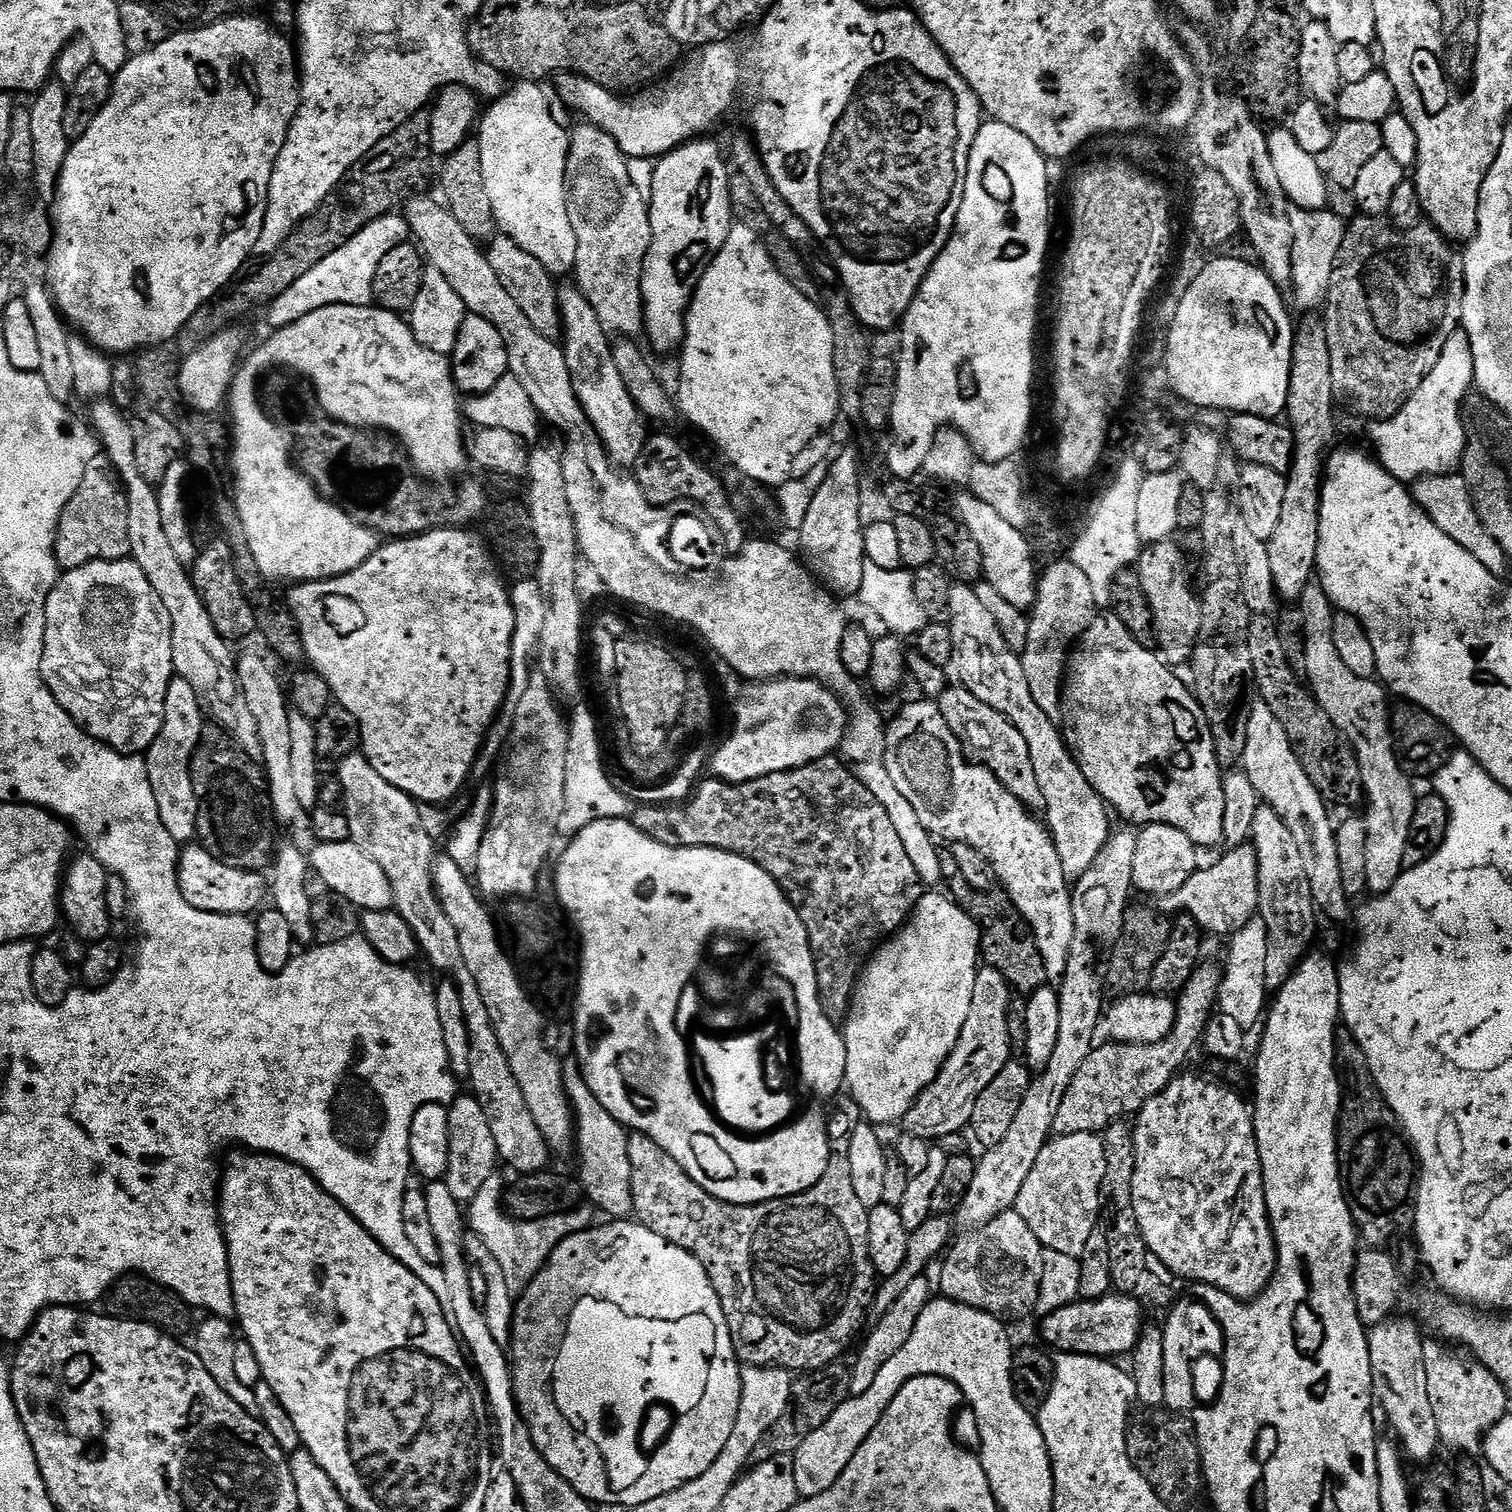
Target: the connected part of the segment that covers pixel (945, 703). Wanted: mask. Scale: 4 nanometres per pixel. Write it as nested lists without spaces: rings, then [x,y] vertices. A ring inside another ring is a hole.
[[[948,686],[938,699],[942,718],[946,718],[946,726],[960,743],[964,751],[975,763],[983,764],[998,778],[998,782],[1014,798],[1018,798],[1029,809],[1036,810],[1043,805],[1042,790],[1038,790],[1038,777],[1034,775],[1034,766],[1030,763],[1030,750],[1026,747],[1026,738],[1018,734],[1018,730],[998,710],[986,706],[970,690],[963,686]]]

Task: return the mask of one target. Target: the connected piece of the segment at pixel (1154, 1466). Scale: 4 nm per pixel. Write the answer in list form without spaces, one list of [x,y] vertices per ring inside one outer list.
[[[1184,1414],[1144,1415],[1148,1416],[1133,1415],[1128,1426],[1128,1453],[1132,1464],[1169,1509],[1188,1508],[1206,1488],[1196,1425]]]

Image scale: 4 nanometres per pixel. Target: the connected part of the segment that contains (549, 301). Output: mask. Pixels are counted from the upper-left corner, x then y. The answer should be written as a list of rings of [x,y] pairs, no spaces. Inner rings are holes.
[[[503,234],[492,237],[486,248],[486,255],[490,266],[494,266],[494,274],[498,274],[498,282],[502,282],[502,286],[506,286],[506,294],[510,294],[514,302],[518,302],[518,310],[526,314],[530,326],[534,326],[538,334],[559,341],[564,331],[564,323],[558,306],[558,284],[552,273],[546,270],[546,266],[542,266],[542,262],[538,262],[538,258],[526,254],[526,250],[519,248],[509,236]]]

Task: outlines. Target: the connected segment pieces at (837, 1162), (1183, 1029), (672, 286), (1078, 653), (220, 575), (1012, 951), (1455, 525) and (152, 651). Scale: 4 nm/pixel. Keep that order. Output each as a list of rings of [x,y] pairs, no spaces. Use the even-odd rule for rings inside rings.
[[[632,1132],[628,1137],[628,1149],[630,1150],[630,1174],[632,1175],[630,1190],[632,1191],[632,1210],[635,1219],[642,1226],[646,1226],[646,1230],[654,1230],[654,1234],[658,1234],[658,1238],[666,1238],[666,1242],[694,1254],[694,1258],[698,1258],[698,1262],[702,1262],[702,1266],[714,1286],[714,1294],[718,1294],[718,1298],[722,1302],[722,1310],[726,1314],[736,1359],[740,1361],[741,1365],[754,1368],[769,1366],[783,1368],[792,1374],[818,1372],[822,1368],[835,1365],[839,1361],[836,1359],[851,1346],[852,1339],[856,1335],[858,1335],[857,1337],[861,1335],[860,1327],[863,1326],[864,1319],[870,1316],[872,1299],[876,1297],[878,1287],[876,1271],[872,1268],[872,1259],[868,1253],[869,1208],[862,1206],[858,1194],[854,1194],[854,1182],[850,1179],[850,1158],[846,1154],[833,1154],[826,1166],[826,1174],[822,1174],[822,1178],[818,1178],[818,1182],[814,1182],[814,1186],[810,1186],[810,1190],[806,1190],[802,1194],[784,1196],[781,1200],[763,1200],[761,1204],[731,1204],[702,1190],[702,1186],[698,1186],[698,1182],[694,1182],[694,1178],[690,1178],[686,1174],[686,1170],[682,1170],[682,1166],[678,1166],[678,1162],[674,1162],[674,1158],[670,1158],[670,1154],[666,1154],[666,1150],[662,1150],[662,1146],[658,1146],[658,1142],[646,1138],[646,1134]]]
[[[1207,962],[1201,963],[1186,982],[1183,992],[1176,1000],[1176,1021],[1170,1034],[1157,1044],[1101,1043],[1093,1047],[1092,1053],[1082,1062],[1062,1106],[1058,1106],[1058,1118],[1054,1118],[1053,1133],[1057,1136],[1082,1134],[1083,1132],[1103,1133],[1123,1112],[1139,1113],[1144,1103],[1154,1098],[1171,1080],[1175,1080],[1180,1068],[1192,1056],[1195,1048],[1201,1047],[1208,1019],[1214,1014],[1220,994],[1222,972]]]
[[[712,138],[689,140],[681,148],[676,148],[655,161],[654,186],[648,206],[652,241],[642,270],[642,294],[646,337],[660,352],[675,353],[683,345],[684,314],[692,305],[692,296],[698,282],[704,277],[704,271],[712,265],[712,259],[728,241],[734,223],[728,189],[730,168],[725,157],[724,160],[720,157],[719,146],[708,139]]]
[[[1100,614],[1092,621],[1092,625],[1084,631],[1070,659],[1066,665],[1064,677],[1064,690],[1062,693],[1062,735],[1068,751],[1076,759],[1076,765],[1086,774],[1086,782],[1094,786],[1094,790],[1103,798],[1105,805],[1113,813],[1116,812],[1124,820],[1136,824],[1132,826],[1143,826],[1145,824],[1165,824],[1174,826],[1190,838],[1190,842],[1196,845],[1197,849],[1212,848],[1224,844],[1222,834],[1222,769],[1216,761],[1214,750],[1214,738],[1210,734],[1210,726],[1204,717],[1204,711],[1200,703],[1196,701],[1195,695],[1190,691],[1189,685],[1178,682],[1175,671],[1160,659],[1159,655],[1151,647],[1143,648],[1141,641],[1122,626],[1122,622],[1115,614]]]
[[[219,538],[209,548],[201,547],[195,564],[191,565],[192,581],[202,598],[202,606],[206,606],[206,614],[210,614],[210,622],[214,622],[214,630],[229,642],[244,640],[247,636],[257,635],[258,612],[252,609],[253,601],[243,593],[237,579],[236,559],[227,539]]]
[[[944,850],[940,852],[940,865],[942,866],[942,874],[947,891],[953,900],[960,905],[960,909],[975,920],[980,929],[980,956],[983,963],[989,968],[998,970],[998,974],[1002,974],[1002,978],[1010,981],[1011,987],[1016,988],[1023,994],[1031,994],[1041,987],[1042,982],[1048,980],[1048,975],[1044,969],[1042,962],[1042,954],[1038,954],[1038,946],[1032,937],[1032,930],[1019,912],[1009,911],[1008,920],[1000,920],[1000,915],[1004,912],[1004,904],[1006,908],[1006,896],[1003,891],[993,890],[990,892],[979,892],[974,890],[966,882],[966,878],[962,878],[962,874],[958,870],[958,862],[954,862],[951,851]]]
[[[1463,475],[1423,476],[1411,485],[1410,491],[1418,502],[1418,506],[1422,506],[1422,510],[1428,515],[1430,522],[1434,522],[1434,526],[1438,526],[1438,530],[1442,530],[1442,534],[1450,534],[1450,538],[1454,538],[1454,542],[1458,542],[1458,546],[1470,550],[1470,554],[1474,554],[1474,558],[1478,558],[1478,562],[1482,562],[1482,566],[1486,566],[1486,570],[1490,570],[1490,574],[1501,578],[1507,577],[1510,558],[1502,550],[1502,546],[1498,546],[1498,542],[1494,542],[1490,530],[1486,530]]]
[[[132,558],[126,560],[95,560],[81,568],[64,572],[56,581],[54,590],[50,590],[50,598],[46,598],[46,638],[42,650],[42,666],[40,676],[45,686],[54,694],[58,706],[72,715],[72,721],[83,728],[87,736],[93,736],[107,748],[125,754],[144,754],[158,738],[162,730],[162,722],[166,714],[166,690],[170,686],[176,667],[174,666],[174,646],[172,645],[172,627],[170,614],[166,614],[166,606],[162,606],[162,598],[154,594],[154,586],[150,586],[150,578],[138,567]]]

